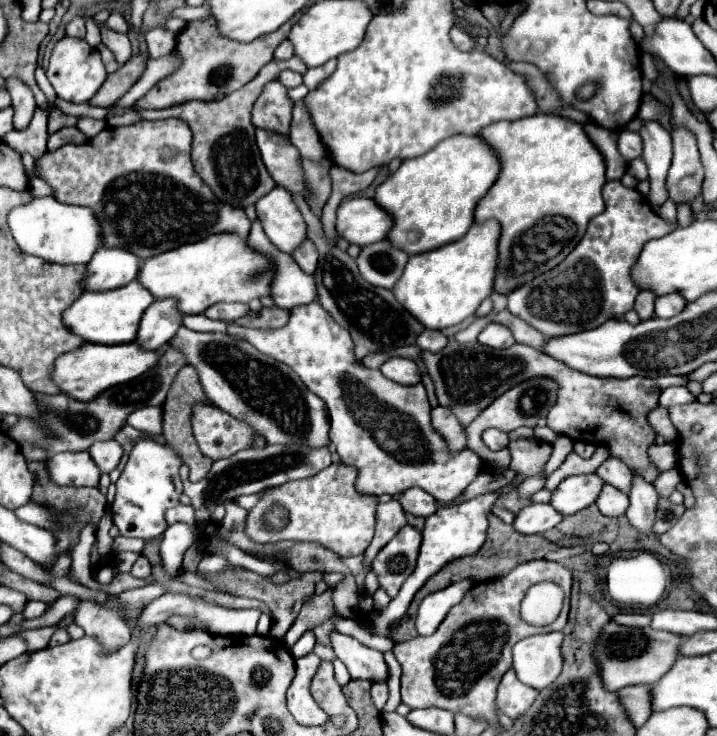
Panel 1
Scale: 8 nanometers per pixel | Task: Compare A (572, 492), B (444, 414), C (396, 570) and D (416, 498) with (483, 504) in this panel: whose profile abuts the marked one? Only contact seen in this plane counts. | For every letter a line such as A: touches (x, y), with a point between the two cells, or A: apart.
A: apart
B: apart
C: touches (415, 565)
D: touches (433, 512)

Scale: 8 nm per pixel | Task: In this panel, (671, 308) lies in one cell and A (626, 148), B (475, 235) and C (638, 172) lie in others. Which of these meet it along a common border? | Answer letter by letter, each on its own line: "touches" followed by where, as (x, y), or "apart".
A: apart
B: apart
C: apart

